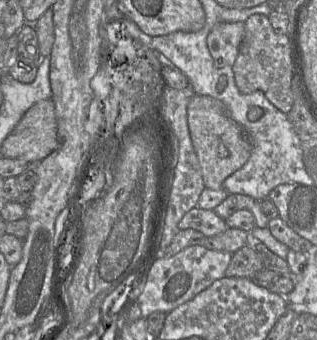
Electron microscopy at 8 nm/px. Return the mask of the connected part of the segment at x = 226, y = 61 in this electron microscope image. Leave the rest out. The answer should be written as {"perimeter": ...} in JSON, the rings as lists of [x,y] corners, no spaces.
{"perimeter":[[[220,22],[207,35],[206,42],[217,68],[232,67],[245,31],[245,22]]]}

